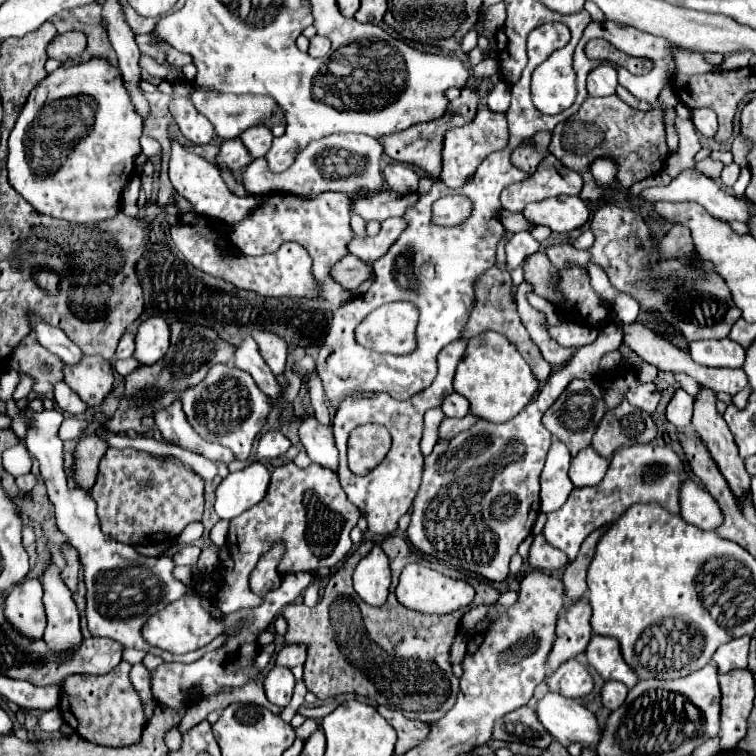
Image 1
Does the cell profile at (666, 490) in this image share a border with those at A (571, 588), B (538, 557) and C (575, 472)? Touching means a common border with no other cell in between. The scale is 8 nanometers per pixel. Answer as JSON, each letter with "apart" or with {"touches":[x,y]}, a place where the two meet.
{"A":{"touches":[585,538]},"B":{"touches":[556,547]},"C":{"touches":[597,482]}}

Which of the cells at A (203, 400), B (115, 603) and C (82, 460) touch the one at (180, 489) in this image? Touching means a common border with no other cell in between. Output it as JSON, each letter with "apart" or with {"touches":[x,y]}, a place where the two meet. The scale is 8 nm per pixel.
{"A":"apart","B":{"touches":[100,527]},"C":{"touches":[97,469]}}

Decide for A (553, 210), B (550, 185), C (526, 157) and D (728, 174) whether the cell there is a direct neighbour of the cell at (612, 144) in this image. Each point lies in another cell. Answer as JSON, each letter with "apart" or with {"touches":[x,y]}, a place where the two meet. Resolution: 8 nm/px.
{"A":{"touches":[584,199]},"B":{"touches":[571,169]},"C":{"touches":[550,142]},"D":"apart"}

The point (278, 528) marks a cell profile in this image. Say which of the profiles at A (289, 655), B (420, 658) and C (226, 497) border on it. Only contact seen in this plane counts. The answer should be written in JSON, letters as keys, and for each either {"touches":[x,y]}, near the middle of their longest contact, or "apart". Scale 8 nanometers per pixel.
{"A":"apart","B":{"touches":[345,558]},"C":{"touches":[256,503]}}

